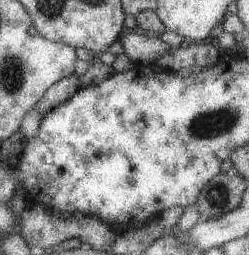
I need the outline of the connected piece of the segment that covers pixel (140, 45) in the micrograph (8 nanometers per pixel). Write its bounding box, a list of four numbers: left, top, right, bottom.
[117,32,175,65]

